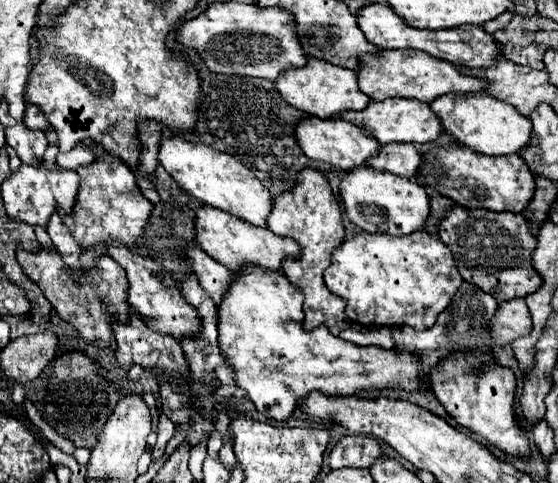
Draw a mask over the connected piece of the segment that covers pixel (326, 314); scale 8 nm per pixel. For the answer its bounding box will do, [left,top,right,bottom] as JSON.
[267,168,349,334]

